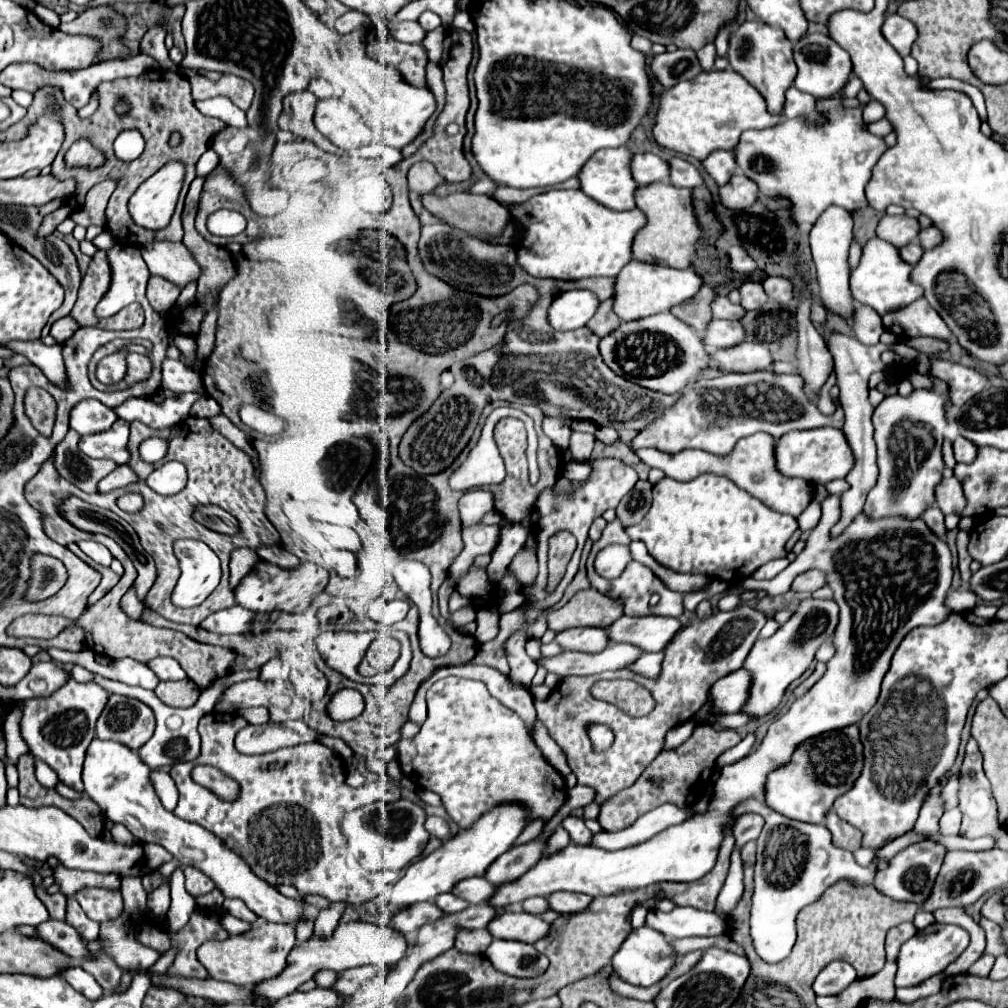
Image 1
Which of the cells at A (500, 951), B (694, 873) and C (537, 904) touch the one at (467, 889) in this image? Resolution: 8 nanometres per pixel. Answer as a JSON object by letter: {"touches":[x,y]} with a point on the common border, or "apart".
{"A":"apart","B":{"touches":[492,894]},"C":"apart"}

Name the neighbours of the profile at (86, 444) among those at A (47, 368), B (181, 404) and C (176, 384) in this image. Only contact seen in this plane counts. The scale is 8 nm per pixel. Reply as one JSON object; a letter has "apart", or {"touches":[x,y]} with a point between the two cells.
{"A":"apart","B":{"touches":[125,420]},"C":"apart"}

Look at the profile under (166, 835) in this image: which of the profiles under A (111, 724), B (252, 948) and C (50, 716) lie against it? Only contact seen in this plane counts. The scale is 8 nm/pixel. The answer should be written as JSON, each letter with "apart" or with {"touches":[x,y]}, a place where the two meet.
{"A":{"touches":[116,741]},"B":{"touches":[276,922]},"C":{"touches":[83,763]}}

